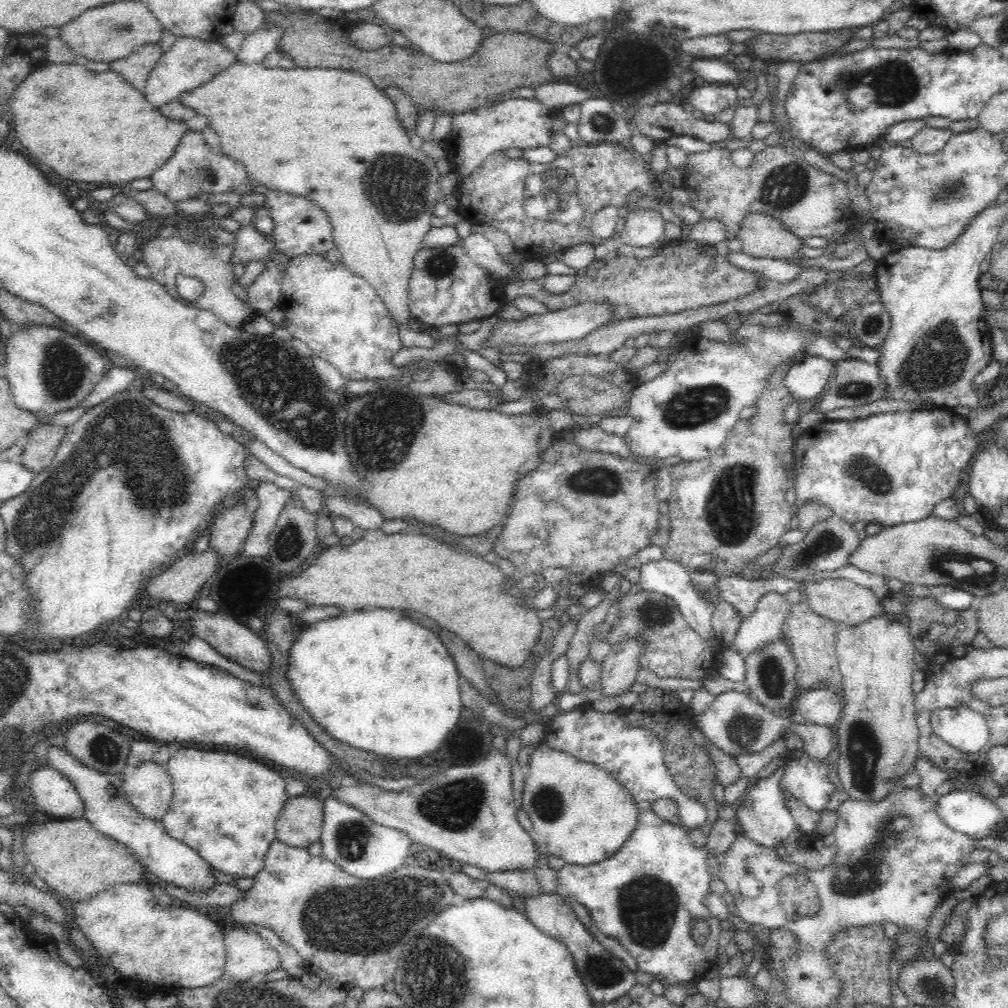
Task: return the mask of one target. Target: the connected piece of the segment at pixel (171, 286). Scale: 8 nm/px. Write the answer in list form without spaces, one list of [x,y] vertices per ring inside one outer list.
[[[167,232],[154,234],[152,239],[144,242],[140,248],[142,260],[150,270],[150,279],[164,285],[170,296],[180,301],[176,293],[176,277],[200,278],[204,283],[204,290],[200,298],[196,299],[194,306],[212,311],[222,322],[229,327],[240,328],[243,322],[254,313],[247,303],[238,299],[232,291],[232,286],[236,282],[234,274],[233,256],[235,253],[232,245],[220,244],[215,249],[208,249],[200,243],[188,243],[180,237],[176,237]]]

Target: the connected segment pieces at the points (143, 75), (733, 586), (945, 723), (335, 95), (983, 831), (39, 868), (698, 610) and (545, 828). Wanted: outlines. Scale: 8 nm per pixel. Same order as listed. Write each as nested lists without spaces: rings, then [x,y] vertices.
[[[143,44],[137,46],[129,56],[114,60],[109,64],[108,70],[114,71],[128,81],[134,88],[143,90],[148,74],[163,56],[162,48],[156,44]]]
[[[722,576],[716,580],[716,589],[720,600],[732,605],[740,615],[740,625],[755,612],[760,597],[774,591],[786,594],[790,590],[798,590],[805,594],[806,581],[795,581],[784,578],[746,579],[738,576]]]
[[[968,707],[935,710],[930,726],[942,742],[969,755],[978,752],[989,739],[985,716]]]
[[[235,61],[230,64],[223,72],[214,74],[208,82],[204,82],[180,94],[177,101],[188,108],[194,109],[196,114],[206,118],[208,125],[220,138],[220,148],[224,155],[242,162],[246,166],[246,172],[254,184],[260,184],[269,190],[280,191],[294,196],[302,196],[314,202],[321,210],[326,212],[332,225],[332,238],[335,246],[340,251],[341,263],[348,267],[354,274],[360,275],[374,289],[376,295],[382,299],[388,315],[398,328],[407,327],[408,321],[413,318],[409,303],[409,278],[412,270],[413,258],[416,252],[423,246],[423,238],[430,230],[430,218],[433,217],[432,211],[437,201],[442,199],[438,178],[441,174],[436,169],[436,163],[432,161],[422,150],[416,150],[410,146],[410,138],[406,136],[404,128],[400,126],[396,118],[396,108],[392,100],[380,92],[368,76],[360,76],[356,72],[345,72],[336,68],[296,68],[292,70],[277,68],[265,68],[261,64],[248,65]]]
[[[953,789],[952,792],[936,798],[937,811],[942,817],[944,824],[947,824],[952,830],[962,832],[971,836],[973,839],[986,838],[992,836],[1000,837],[1005,829],[1005,816],[995,805],[995,802],[989,801],[986,797],[973,791]]]
[[[86,818],[36,824],[36,826],[26,828],[23,836],[25,838],[25,854],[29,863],[35,868],[35,874],[62,899],[78,903],[82,900],[90,900],[92,896],[105,892],[116,884],[138,883],[143,880],[145,868],[132,851],[112,837],[102,834]]]
[[[662,559],[651,561],[641,566],[639,584],[646,592],[656,593],[662,596],[672,597],[679,606],[680,612],[684,615],[687,623],[705,640],[712,642],[715,638],[711,623],[715,605],[701,598],[699,591],[692,584],[687,570],[679,562]]]
[[[544,740],[530,752],[527,762],[530,768],[523,785],[521,806],[532,821],[536,841],[543,843],[548,854],[560,856],[566,863],[586,866],[600,862],[620,850],[639,819],[639,808],[621,782],[591,762],[584,762],[563,750],[550,748]]]

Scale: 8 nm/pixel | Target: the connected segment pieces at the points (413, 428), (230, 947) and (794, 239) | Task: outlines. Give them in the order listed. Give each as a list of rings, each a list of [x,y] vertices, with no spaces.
[[[392,382],[388,388],[360,396],[348,404],[346,448],[354,469],[366,479],[361,484],[365,502],[377,508],[386,519],[414,518],[426,524],[436,524],[457,536],[483,535],[492,526],[500,524],[506,516],[522,464],[539,456],[541,428],[534,413],[508,415],[475,410],[444,401],[436,395],[414,394],[412,390],[394,384]]]
[[[233,926],[224,929],[223,942],[227,953],[225,972],[234,981],[268,975],[281,967],[279,953],[256,932]]]
[[[749,213],[743,218],[742,226],[740,226],[735,235],[742,242],[742,252],[750,254],[754,258],[798,258],[798,250],[803,246],[800,237],[792,234],[784,223],[777,218],[766,215],[764,213]]]

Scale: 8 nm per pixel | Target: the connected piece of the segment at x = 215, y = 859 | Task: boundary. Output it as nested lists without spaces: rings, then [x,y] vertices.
[[[194,748],[172,752],[166,769],[173,782],[173,797],[161,821],[170,837],[186,843],[205,863],[234,878],[252,878],[260,872],[268,846],[276,840],[275,822],[289,799],[285,780],[278,770],[232,752],[206,752]]]

